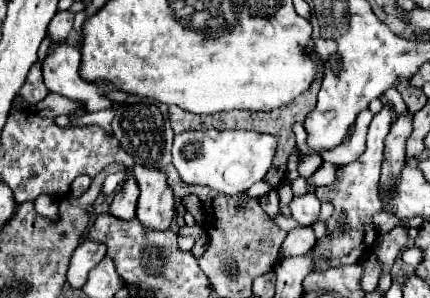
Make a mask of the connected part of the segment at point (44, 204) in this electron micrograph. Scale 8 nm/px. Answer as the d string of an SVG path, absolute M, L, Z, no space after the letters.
M39 196L37 200L35 200L35 208L39 210L39 214L45 214L47 218L57 218L57 206L53 204L53 198L51 196Z

